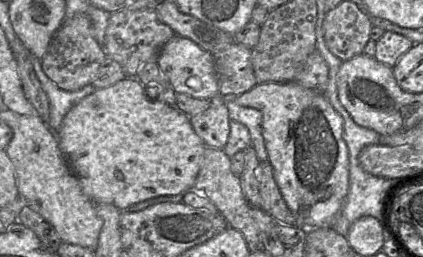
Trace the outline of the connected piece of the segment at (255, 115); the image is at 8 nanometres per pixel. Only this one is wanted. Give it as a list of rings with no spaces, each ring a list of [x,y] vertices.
[[[231,98],[226,99],[230,120],[245,125],[250,133],[251,146],[255,149],[260,162],[268,160],[268,153],[262,134],[262,112],[251,107],[240,106]]]

